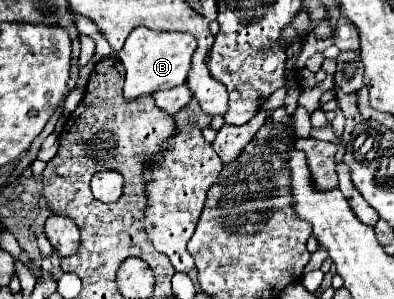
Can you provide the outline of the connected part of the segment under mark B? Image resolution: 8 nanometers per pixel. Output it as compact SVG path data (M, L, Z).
M135 28L117 58L125 66L125 100L137 100L139 96L151 96L159 90L169 90L185 84L191 70L191 56L197 48L197 40L183 32L155 32L149 28Z

